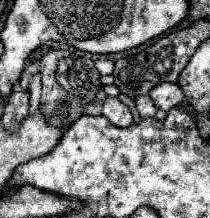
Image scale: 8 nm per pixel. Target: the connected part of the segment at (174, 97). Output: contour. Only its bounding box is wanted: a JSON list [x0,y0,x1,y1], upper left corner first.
[150,82,188,110]

